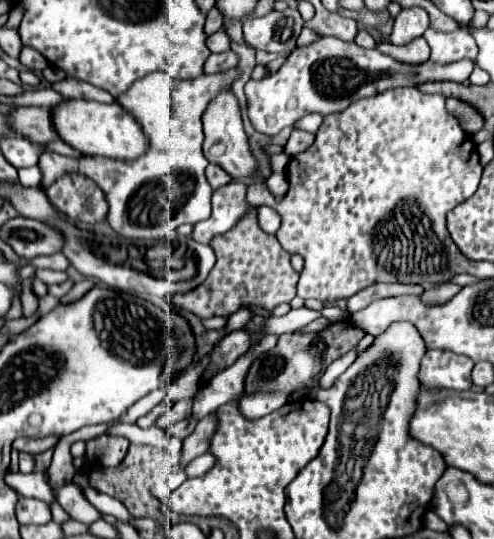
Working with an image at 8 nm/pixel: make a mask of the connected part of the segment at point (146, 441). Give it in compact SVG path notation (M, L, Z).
M115 425L107 431L109 435L121 435L127 437L131 443L139 443L139 445L155 445L155 443L163 443L165 445L165 435L159 427L149 427L149 429L141 429L137 425Z

